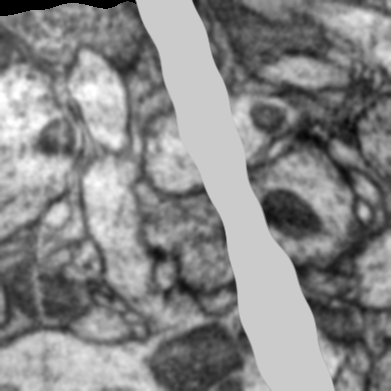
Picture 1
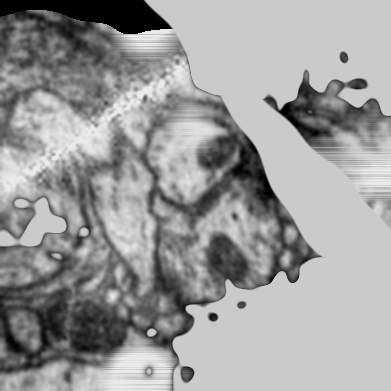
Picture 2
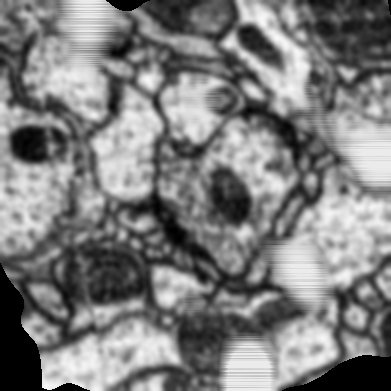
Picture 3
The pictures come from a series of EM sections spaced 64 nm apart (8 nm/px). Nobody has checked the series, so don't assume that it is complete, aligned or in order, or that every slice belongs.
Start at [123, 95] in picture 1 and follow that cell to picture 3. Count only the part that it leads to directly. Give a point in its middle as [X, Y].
[58, 70]

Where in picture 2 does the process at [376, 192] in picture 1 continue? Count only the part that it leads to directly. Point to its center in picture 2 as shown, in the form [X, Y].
[290, 236]

